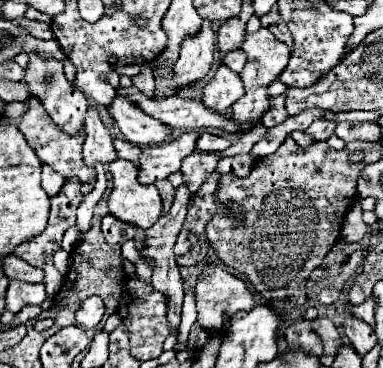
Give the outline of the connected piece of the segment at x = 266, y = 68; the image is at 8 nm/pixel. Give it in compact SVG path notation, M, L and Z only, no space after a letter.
M261 27L257 33L247 33L245 35L245 41L241 43L241 49L247 53L247 63L245 63L245 69L241 71L241 81L243 81L243 87L245 87L245 95L239 101L235 101L235 105L231 107L231 119L235 123L251 123L251 127L241 129L241 131L251 131L253 123L257 123L259 117L269 109L267 85L273 79L277 79L279 73L287 67L289 47L285 43L277 41L271 31Z

